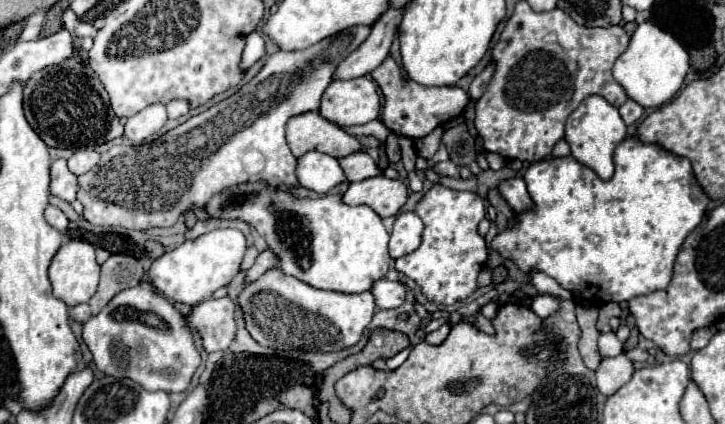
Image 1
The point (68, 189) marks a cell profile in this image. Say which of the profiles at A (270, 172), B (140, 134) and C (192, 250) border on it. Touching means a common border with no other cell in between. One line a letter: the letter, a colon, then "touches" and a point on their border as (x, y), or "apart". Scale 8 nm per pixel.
A: touches (77, 187)
B: apart
C: apart

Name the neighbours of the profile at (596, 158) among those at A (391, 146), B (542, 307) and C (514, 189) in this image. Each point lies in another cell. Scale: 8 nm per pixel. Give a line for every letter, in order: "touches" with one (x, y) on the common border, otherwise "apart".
A: apart
B: apart
C: apart

